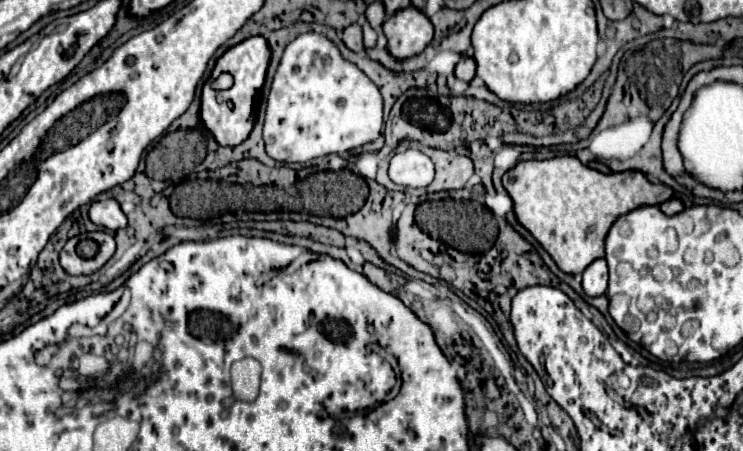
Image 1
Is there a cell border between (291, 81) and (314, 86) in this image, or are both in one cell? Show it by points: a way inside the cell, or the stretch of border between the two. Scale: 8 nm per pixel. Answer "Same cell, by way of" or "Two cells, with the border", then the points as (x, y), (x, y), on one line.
Same cell, by way of (302, 87)

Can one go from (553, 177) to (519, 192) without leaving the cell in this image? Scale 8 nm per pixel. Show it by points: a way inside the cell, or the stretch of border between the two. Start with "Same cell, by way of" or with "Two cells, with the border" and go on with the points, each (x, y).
Same cell, by way of (521, 194)

